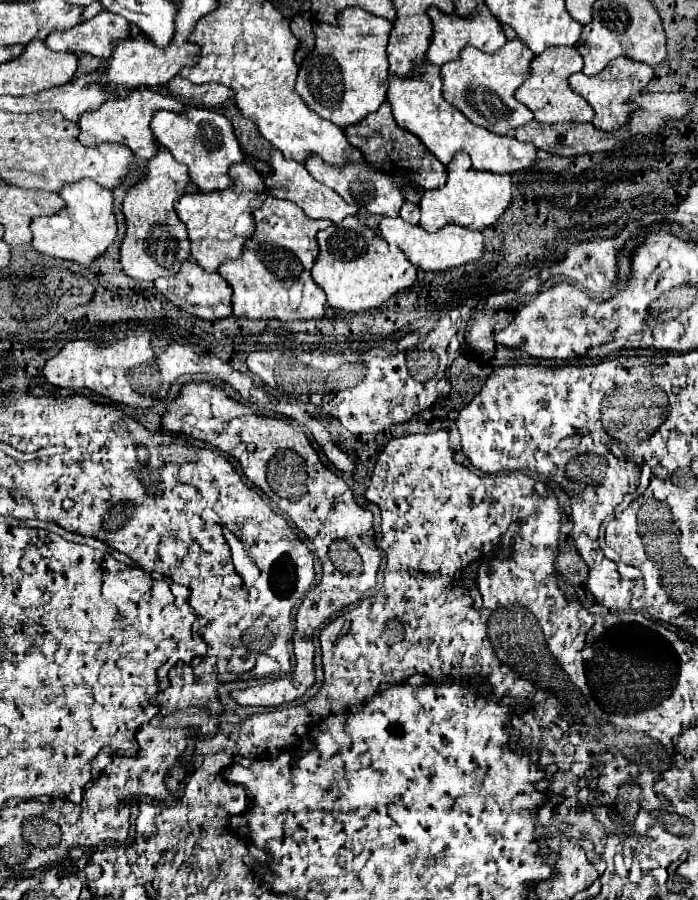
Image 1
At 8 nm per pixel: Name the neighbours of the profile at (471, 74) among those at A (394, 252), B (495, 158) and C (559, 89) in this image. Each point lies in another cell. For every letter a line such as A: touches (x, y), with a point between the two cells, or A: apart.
A: apart
B: touches (462, 113)
C: touches (520, 85)

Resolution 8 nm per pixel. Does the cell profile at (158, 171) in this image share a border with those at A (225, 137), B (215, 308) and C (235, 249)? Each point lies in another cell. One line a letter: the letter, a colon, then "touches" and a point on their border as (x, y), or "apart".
A: touches (176, 159)
B: touches (172, 275)
C: touches (183, 223)

